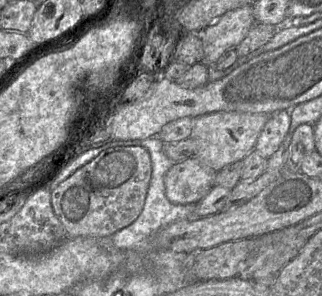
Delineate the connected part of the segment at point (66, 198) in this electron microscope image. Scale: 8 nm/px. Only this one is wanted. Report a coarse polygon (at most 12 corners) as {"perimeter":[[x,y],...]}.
{"perimeter":[[142,146],[103,150],[51,191],[68,237],[109,237],[140,215]]}

